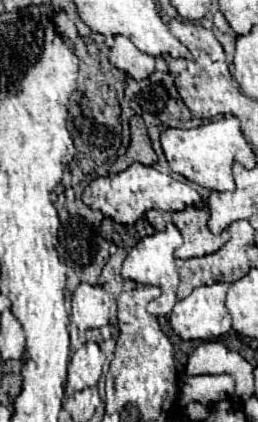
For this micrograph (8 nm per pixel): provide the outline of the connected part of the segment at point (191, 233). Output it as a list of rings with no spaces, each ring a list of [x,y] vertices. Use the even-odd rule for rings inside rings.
[[[184,209],[182,213],[168,213],[168,211],[150,211],[146,213],[150,225],[156,231],[162,231],[166,223],[174,223],[182,237],[184,245],[174,253],[178,259],[192,259],[216,253],[228,239],[228,231],[220,235],[212,235],[208,229],[208,213],[204,209]]]

